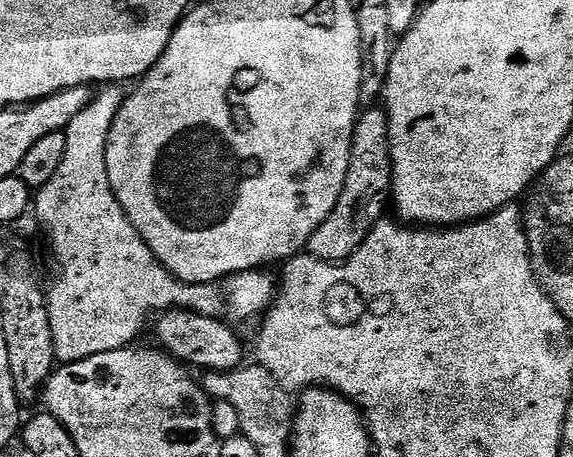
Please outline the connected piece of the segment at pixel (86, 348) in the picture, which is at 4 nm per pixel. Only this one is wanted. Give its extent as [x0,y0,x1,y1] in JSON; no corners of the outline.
[36,84,224,363]

